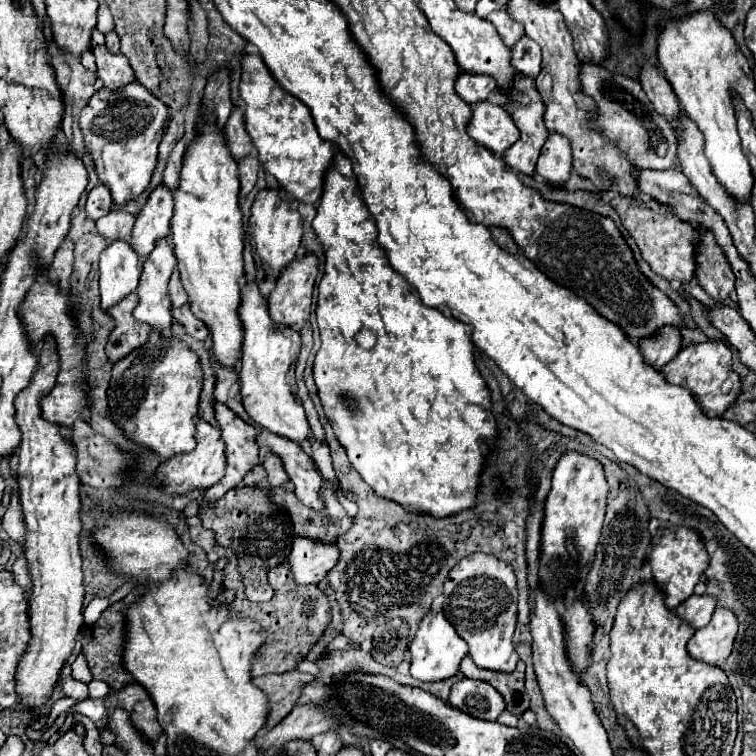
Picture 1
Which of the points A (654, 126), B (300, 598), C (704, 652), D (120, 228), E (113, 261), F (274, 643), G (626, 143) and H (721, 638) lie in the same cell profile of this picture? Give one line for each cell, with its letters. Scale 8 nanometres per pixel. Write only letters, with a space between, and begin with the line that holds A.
A G
B F
C H
D
E

